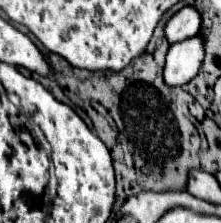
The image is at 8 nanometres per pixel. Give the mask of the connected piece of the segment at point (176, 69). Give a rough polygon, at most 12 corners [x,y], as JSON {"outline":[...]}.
{"outline":[[200,36],[172,44],[164,82],[186,86],[204,58]]}

